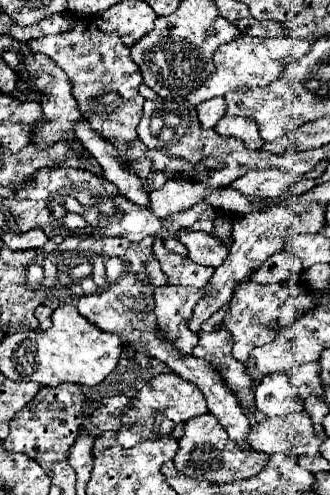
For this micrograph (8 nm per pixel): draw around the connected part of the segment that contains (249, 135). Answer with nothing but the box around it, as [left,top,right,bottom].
[216,116,262,150]

